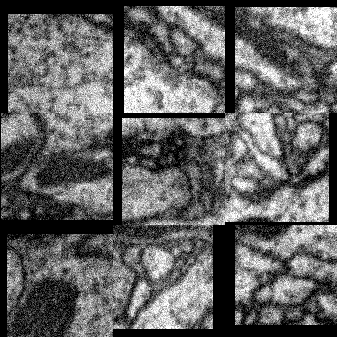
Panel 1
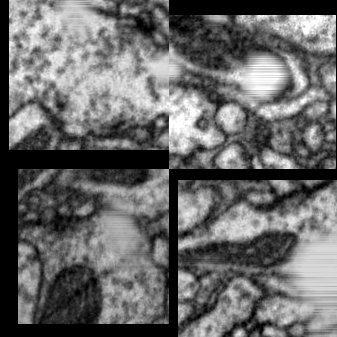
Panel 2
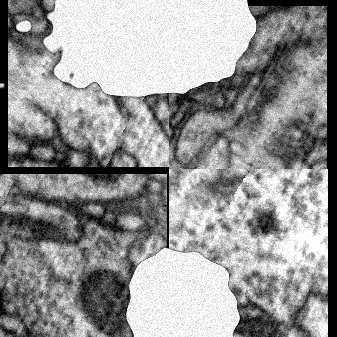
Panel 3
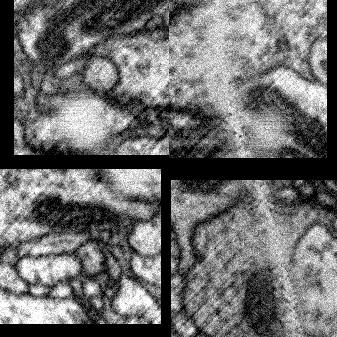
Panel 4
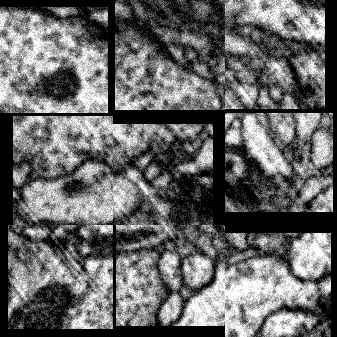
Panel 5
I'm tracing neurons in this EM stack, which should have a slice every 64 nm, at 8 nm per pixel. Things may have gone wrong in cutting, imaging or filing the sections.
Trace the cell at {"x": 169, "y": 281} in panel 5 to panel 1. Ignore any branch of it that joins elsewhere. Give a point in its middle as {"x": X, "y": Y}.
{"x": 132, "y": 255}

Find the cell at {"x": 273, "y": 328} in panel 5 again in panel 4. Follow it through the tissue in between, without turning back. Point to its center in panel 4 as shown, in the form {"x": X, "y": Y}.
{"x": 53, "y": 270}

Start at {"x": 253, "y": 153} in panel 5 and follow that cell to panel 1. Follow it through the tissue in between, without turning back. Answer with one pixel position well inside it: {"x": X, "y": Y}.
{"x": 237, "y": 148}

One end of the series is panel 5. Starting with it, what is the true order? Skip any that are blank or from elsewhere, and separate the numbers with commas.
5, 3, 1, 2, 4

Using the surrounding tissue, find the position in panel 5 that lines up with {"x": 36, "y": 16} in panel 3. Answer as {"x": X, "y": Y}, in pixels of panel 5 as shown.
{"x": 281, "y": 174}

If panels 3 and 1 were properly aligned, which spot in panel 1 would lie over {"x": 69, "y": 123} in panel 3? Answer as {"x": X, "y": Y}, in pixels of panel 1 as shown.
{"x": 247, "y": 293}

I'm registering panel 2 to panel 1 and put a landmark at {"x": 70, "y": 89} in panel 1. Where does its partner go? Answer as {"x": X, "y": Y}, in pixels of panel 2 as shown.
{"x": 65, "y": 71}

